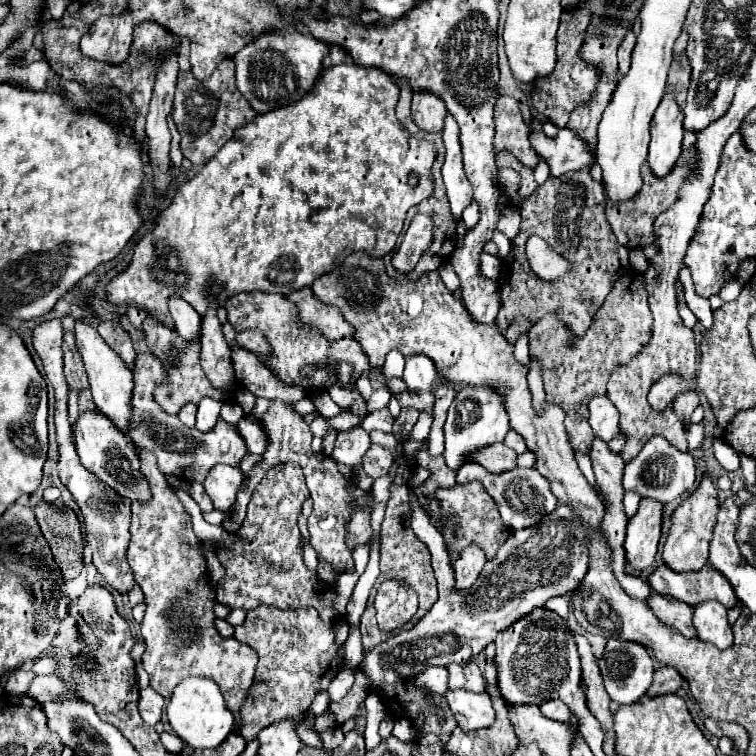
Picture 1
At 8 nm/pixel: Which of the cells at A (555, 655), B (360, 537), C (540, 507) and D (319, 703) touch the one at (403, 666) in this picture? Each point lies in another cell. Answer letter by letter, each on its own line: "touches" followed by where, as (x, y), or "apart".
A: touches (516, 621)
B: apart
C: touches (535, 523)
D: apart

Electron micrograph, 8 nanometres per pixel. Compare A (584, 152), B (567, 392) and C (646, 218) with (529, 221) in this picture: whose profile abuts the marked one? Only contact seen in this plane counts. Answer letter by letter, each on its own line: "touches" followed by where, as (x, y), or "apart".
A: touches (569, 172)
B: touches (557, 319)
C: touches (612, 229)

